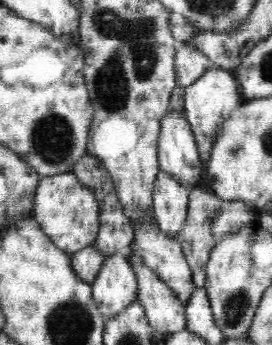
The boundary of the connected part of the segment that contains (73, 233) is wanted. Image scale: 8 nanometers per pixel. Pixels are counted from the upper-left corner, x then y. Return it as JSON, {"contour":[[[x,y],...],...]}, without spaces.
{"contour":[[[74,171],[42,176],[34,195],[32,219],[62,251],[70,253],[90,246],[97,238],[100,223],[100,203],[90,187],[78,182]]]}

